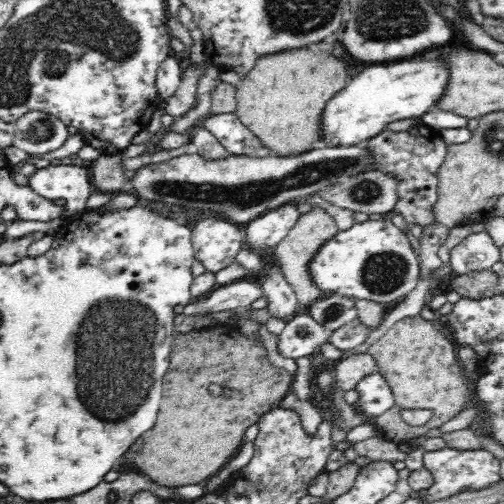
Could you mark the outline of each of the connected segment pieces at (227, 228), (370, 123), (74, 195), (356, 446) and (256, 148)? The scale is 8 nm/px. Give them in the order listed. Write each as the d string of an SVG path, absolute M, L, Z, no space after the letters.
M200 221L192 225L194 258L200 260L206 270L210 272L218 272L236 262L236 256L242 250L242 240L244 240L242 234L244 232L228 222Z
M404 60L400 64L364 68L358 76L352 76L342 92L336 92L328 100L322 112L320 140L330 144L330 148L364 145L384 131L390 122L412 116L422 117L433 110L438 98L442 98L448 78L450 76L446 76L440 62L430 60Z
M48 165L36 169L27 176L28 186L38 195L48 200L62 198L65 202L65 219L70 222L80 215L86 206L88 197L93 192L90 171L87 165Z
M376 435L373 438L360 442L349 442L342 440L342 442L333 442L333 450L346 453L347 449L353 448L358 455L368 457L372 461L404 461L408 455L402 453L398 444L386 441L383 437Z
M234 113L212 114L206 117L199 127L209 130L222 143L230 155L271 156L270 150L258 142L258 138Z

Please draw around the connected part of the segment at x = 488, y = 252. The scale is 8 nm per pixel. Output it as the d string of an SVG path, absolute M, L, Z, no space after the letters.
M486 232L470 234L449 253L450 270L456 277L490 269L501 260L500 249Z

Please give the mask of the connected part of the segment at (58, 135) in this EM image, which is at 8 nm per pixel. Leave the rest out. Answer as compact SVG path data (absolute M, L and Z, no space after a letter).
M28 112L14 124L13 146L28 155L48 154L60 148L69 137L67 126L56 115Z

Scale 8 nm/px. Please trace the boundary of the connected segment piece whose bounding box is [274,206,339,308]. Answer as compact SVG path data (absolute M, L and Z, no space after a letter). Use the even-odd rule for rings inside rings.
M315 206L306 213L300 214L294 227L288 232L286 238L275 248L276 260L278 265L284 271L284 277L288 279L288 283L294 289L298 297L300 306L309 306L309 304L321 295L319 288L314 286L309 275L309 259L327 240L334 238L338 234L339 228L334 218L326 212L324 208Z

